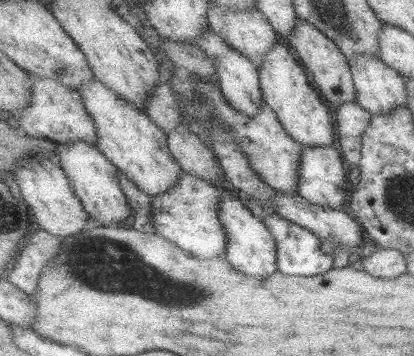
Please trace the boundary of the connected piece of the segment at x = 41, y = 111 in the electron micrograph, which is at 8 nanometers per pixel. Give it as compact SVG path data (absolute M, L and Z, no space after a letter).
M35 77L35 97L28 109L18 116L23 130L35 138L47 138L55 143L72 144L87 141L99 145L100 133L91 111L87 108L85 97L80 91L68 87L55 79Z

